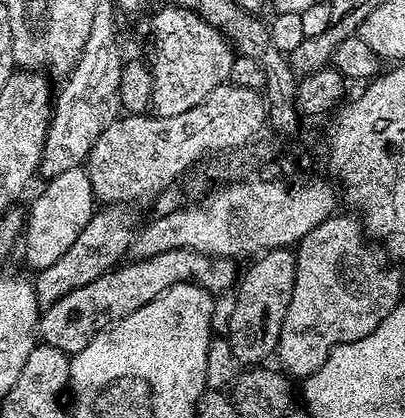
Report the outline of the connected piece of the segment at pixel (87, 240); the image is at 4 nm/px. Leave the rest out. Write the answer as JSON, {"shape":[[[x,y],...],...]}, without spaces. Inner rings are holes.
{"shape":[[[109,203],[94,212],[87,227],[79,231],[79,239],[75,239],[75,243],[67,247],[67,252],[36,274],[38,306],[54,305],[59,299],[63,299],[63,295],[75,291],[75,287],[83,287],[102,277],[126,256],[139,225],[136,215],[129,209],[132,208],[121,203]]]}

